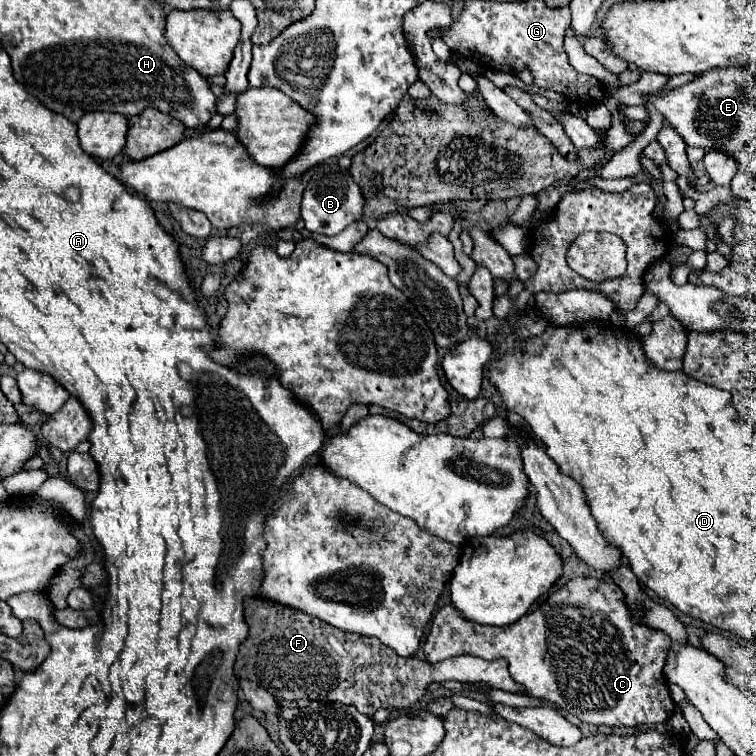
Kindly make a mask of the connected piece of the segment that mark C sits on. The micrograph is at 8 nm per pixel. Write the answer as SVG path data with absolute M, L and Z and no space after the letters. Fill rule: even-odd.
M574 578L568 584L564 584L562 588L558 588L554 594L550 594L550 598L536 608L534 612L528 612L524 618L520 618L518 622L514 622L512 626L480 626L480 624L472 624L472 622L464 622L460 618L460 614L452 608L452 604L446 604L442 610L436 612L436 616L432 618L430 624L430 632L424 644L424 654L428 662L440 662L452 656L460 656L460 654L470 654L470 656L478 656L484 660L496 660L496 658L504 658L508 662L508 670L510 676L514 678L514 682L518 682L520 686L524 686L524 694L530 698L538 698L538 700L548 700L552 704L556 704L560 710L576 716L580 722L584 724L604 724L604 726L642 726L642 724L662 724L664 720L668 720L674 714L674 700L666 688L666 678L664 678L664 662L666 662L666 654L670 648L670 638L668 634L664 634L662 630L654 630L648 626L636 626L632 622L632 618L628 616L628 610L624 606L624 594L622 590L608 578Z

